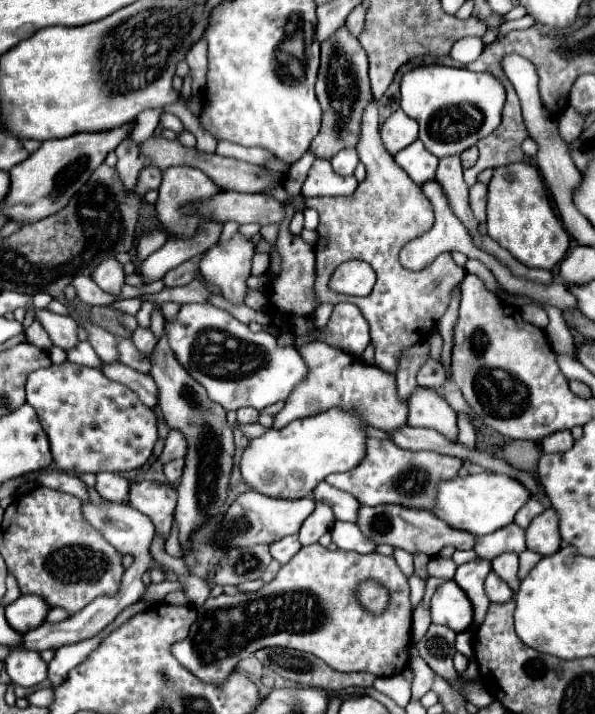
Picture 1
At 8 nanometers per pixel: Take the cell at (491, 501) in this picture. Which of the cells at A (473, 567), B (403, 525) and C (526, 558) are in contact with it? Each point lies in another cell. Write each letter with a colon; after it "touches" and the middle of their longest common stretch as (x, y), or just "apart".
A: apart
B: touches (451, 526)
C: apart

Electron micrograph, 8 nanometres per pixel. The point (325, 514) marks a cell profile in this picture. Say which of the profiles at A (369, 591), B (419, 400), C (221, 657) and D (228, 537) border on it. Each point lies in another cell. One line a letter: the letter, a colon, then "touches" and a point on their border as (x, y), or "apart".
A: apart
B: apart
C: touches (310, 544)
D: touches (306, 518)

